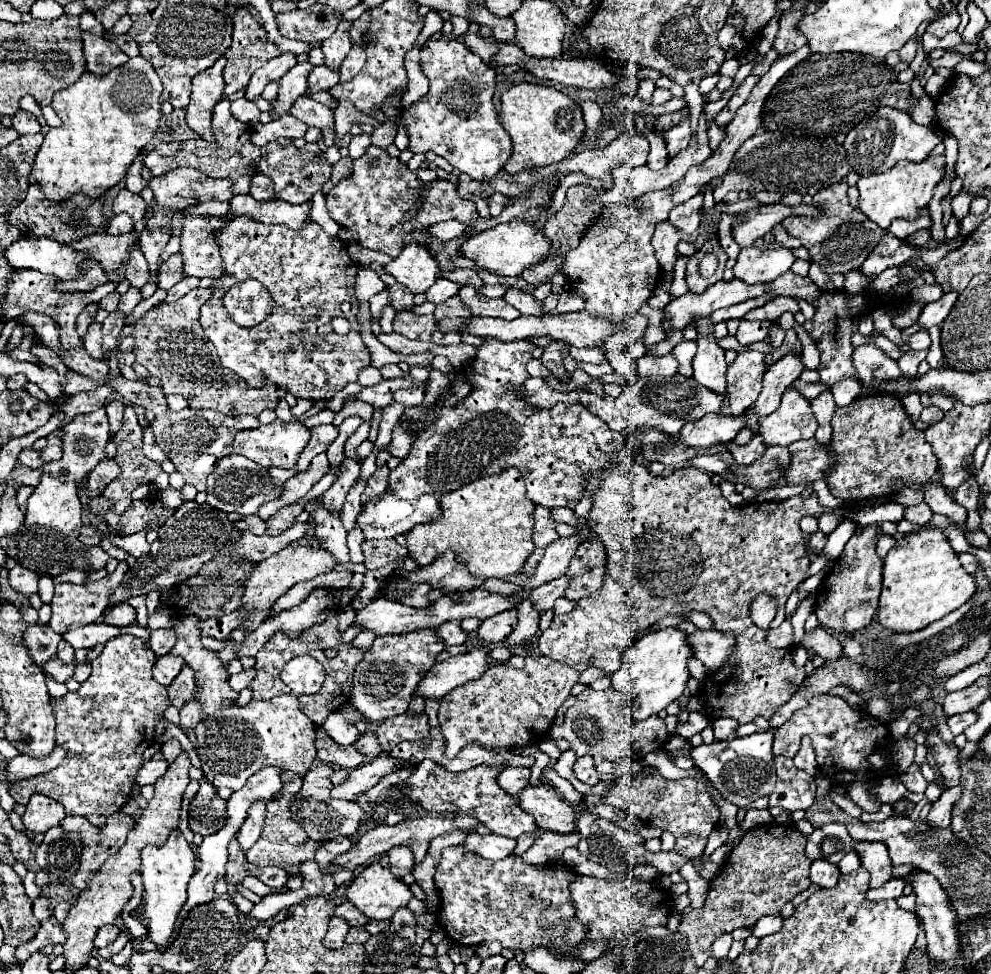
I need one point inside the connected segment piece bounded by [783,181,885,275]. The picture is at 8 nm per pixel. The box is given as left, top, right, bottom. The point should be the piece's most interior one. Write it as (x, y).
(840, 240)

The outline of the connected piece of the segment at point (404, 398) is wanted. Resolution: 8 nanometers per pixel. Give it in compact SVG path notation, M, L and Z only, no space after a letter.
M413 387L413 389L399 389L395 393L395 401L405 405L405 407L417 407L423 403L425 389L423 387Z

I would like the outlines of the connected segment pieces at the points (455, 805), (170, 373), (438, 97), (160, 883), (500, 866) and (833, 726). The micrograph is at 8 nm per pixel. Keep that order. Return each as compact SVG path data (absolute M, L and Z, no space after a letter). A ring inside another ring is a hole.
M423 759L419 765L415 765L413 775L397 785L397 791L401 791L409 801L415 801L423 805L423 809L433 813L471 813L475 815L483 825L487 825L495 835L503 835L509 839L519 839L523 833L535 833L535 819L517 807L515 799L507 795L497 785L497 775L505 767L489 767L479 765L465 773L449 773L441 765L433 763L431 759ZM497 817L497 823L491 823Z
M191 289L175 303L159 303L141 319L133 321L135 357L153 377L161 381L165 395L179 393L189 401L191 409L215 409L225 415L259 415L265 409L275 409L279 403L277 389L265 380L261 389L251 389L231 369L223 367L215 345L205 337L199 323L199 307L211 297L209 289Z
M429 39L421 49L421 69L429 79L429 93L403 111L403 119L409 131L409 149L413 153L433 151L445 157L453 167L467 173L475 181L491 181L501 171L505 161L511 155L511 139L507 131L501 127L495 107L493 107L493 91L495 91L495 69L481 61L479 55L471 53L463 43L449 39L437 41Z
M175 829L167 843L161 847L147 845L141 853L141 877L143 877L143 907L141 911L131 911L133 919L143 917L147 921L147 937L153 941L159 949L167 947L171 933L175 931L175 923L179 919L179 911L183 909L187 901L187 883L191 875L195 873L195 853L191 845L185 841L183 833Z
M447 847L447 849L443 851L441 861L439 861L439 865L435 867L435 875L433 875L435 885L437 885L437 891L439 891L439 897L441 897L441 907L439 907L439 911L437 911L437 925L441 927L441 931L445 933L445 937L447 937L451 943L461 945L461 947L475 947L475 945L479 945L479 943L483 943L483 941L499 941L503 947L513 949L513 951L515 951L515 949L527 951L527 949L531 949L533 945L543 945L543 947L549 945L551 949L561 951L561 953L565 955L567 947L579 945L579 943L583 941L583 937L585 937L585 927L583 927L581 923L577 923L577 921L571 921L571 919L575 917L575 909L573 909L573 905L571 905L571 899L569 899L569 883L573 881L573 877L575 877L575 873L573 873L567 865L557 865L557 863L555 863L555 865L545 865L545 867L531 867L531 865L523 863L523 859L521 859L519 855L507 855L505 859L489 861L489 859L477 857L477 855L473 855L473 853L465 853L461 847Z
M817 695L809 701L809 705L801 711L797 711L785 725L781 725L775 731L775 743L773 743L773 755L783 757L795 757L801 749L801 737L809 737L817 755L819 767L825 771L828 777L839 779L849 783L849 797L853 803L857 803L863 811L871 813L879 809L879 801L875 801L873 795L869 795L869 787L875 783L875 776L867 765L867 757L875 751L877 743L889 735L889 729L879 719L871 717L867 711L855 711L847 705L845 699L833 697L833 695Z

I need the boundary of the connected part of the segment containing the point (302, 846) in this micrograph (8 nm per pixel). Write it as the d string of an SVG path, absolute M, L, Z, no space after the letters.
M281 771L281 781L283 781L283 789L279 791L279 795L275 799L271 799L267 803L267 813L265 813L265 827L263 827L263 833L259 837L259 841L247 851L247 861L257 865L257 867L263 867L263 865L273 865L273 867L281 867L289 873L289 879L287 879L287 889L299 889L303 885L303 873L295 873L291 875L293 867L295 869L301 869L301 865L305 861L311 861L315 859L315 851L323 845L323 841L311 841L307 837L307 833L303 831L303 827L299 827L299 823L291 817L291 801L295 797L295 793L301 789L301 783L303 783L303 777L301 775L295 775L291 771Z

